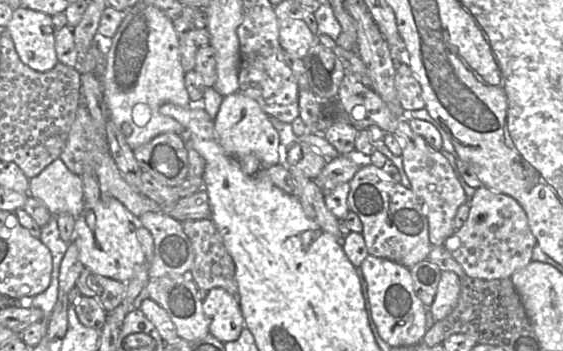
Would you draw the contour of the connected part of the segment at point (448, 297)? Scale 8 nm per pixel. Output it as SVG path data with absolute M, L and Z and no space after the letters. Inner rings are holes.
M441 271L435 299L428 310L435 322L447 317L456 307L460 293L460 278L451 271Z

